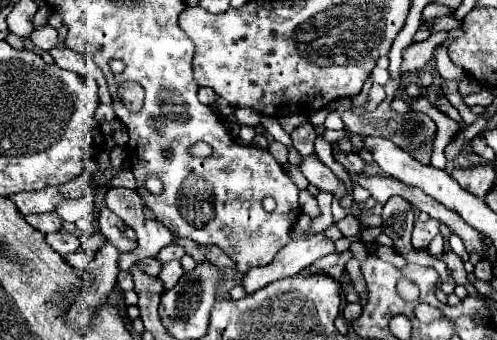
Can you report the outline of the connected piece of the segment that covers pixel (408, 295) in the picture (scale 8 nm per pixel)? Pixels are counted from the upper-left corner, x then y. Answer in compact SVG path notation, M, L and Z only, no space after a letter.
M402 278L397 284L397 292L405 301L416 301L419 297L419 288L409 280Z

